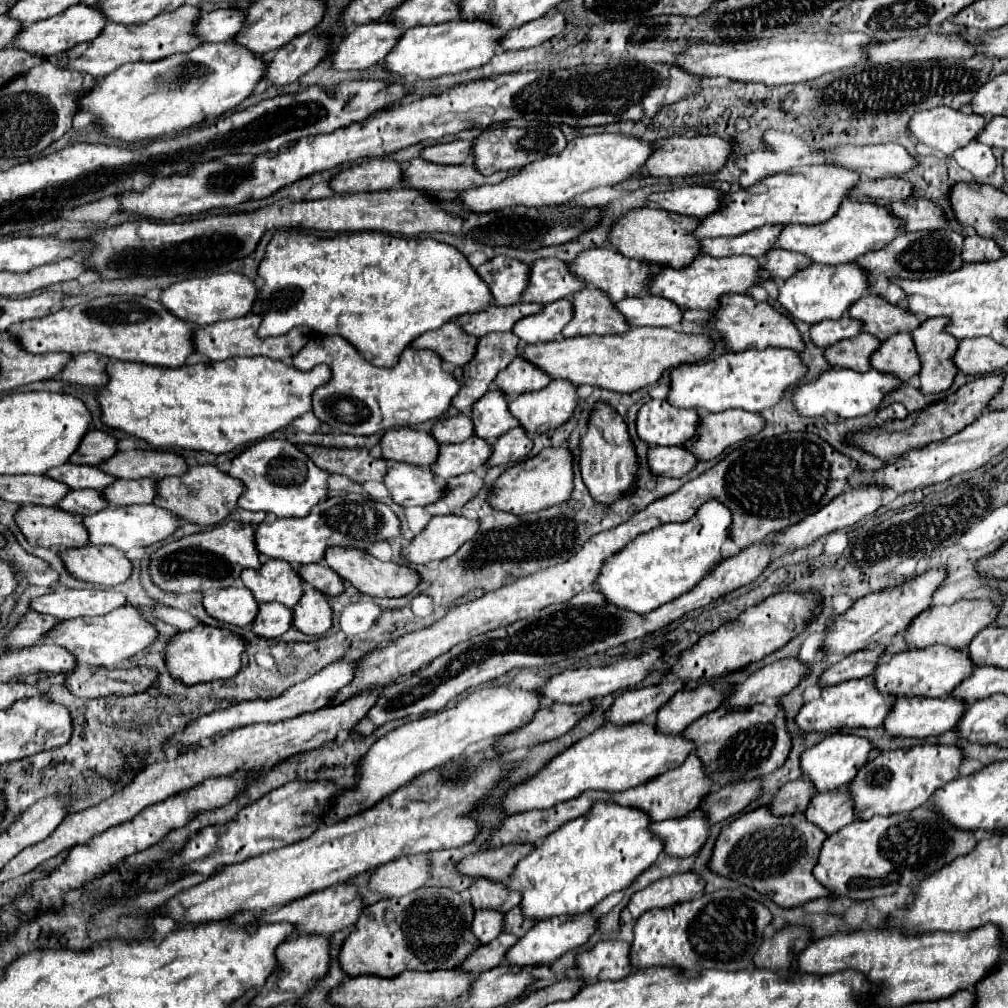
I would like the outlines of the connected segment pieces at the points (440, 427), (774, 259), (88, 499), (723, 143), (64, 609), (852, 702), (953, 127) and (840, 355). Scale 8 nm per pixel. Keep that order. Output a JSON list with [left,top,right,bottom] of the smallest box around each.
[[431,414,475,444],[763,248,811,278],[57,490,109,516],[645,136,735,176],[31,588,127,620],[795,678,893,732],[909,106,989,156],[825,332,881,372]]

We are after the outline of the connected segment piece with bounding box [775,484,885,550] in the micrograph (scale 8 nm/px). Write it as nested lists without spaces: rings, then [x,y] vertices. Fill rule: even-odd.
[[[871,484],[869,488],[867,488],[867,486],[863,486],[863,488],[849,488],[847,492],[839,494],[835,500],[831,500],[831,504],[823,506],[819,512],[803,518],[799,524],[793,524],[793,526],[787,528],[785,532],[777,534],[777,536],[775,536],[775,542],[777,542],[777,546],[781,546],[781,548],[795,550],[795,548],[803,548],[803,546],[811,544],[811,542],[817,540],[819,536],[827,536],[827,534],[831,534],[831,532],[835,532],[835,530],[853,526],[853,524],[857,524],[859,520],[863,520],[865,516],[873,514],[877,508],[883,506],[883,492],[885,492],[885,488],[879,488],[877,484]]]

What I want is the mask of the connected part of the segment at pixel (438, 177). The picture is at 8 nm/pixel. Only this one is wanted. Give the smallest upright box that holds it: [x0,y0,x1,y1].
[405,158,515,192]

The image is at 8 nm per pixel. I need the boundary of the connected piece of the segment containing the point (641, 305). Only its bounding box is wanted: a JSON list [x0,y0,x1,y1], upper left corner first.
[615,294,683,326]

